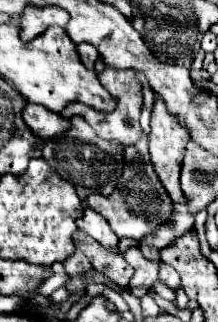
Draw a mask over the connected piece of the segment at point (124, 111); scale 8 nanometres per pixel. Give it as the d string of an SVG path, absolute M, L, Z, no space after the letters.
M106 67L98 77L102 81L102 87L110 95L114 95L118 99L116 111L112 111L108 115L102 115L102 113L96 113L94 109L84 107L82 103L70 103L66 109L70 109L70 115L80 115L82 119L86 119L86 123L90 123L90 127L96 131L98 137L118 141L124 147L134 145L140 139L140 133L142 133L142 127L140 127L140 111L142 111L144 97L142 97L142 83L140 83L140 79L136 77L134 71L116 71L116 69L110 69L110 67Z

